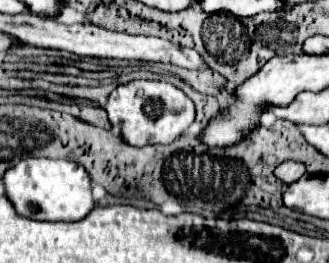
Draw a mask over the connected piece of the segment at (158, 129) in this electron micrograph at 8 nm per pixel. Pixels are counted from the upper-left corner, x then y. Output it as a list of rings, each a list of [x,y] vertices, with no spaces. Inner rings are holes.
[[[131,81],[119,85],[109,95],[105,111],[111,125],[121,127],[123,141],[133,147],[143,147],[149,143],[173,143],[195,119],[193,101],[181,89],[165,81]]]

